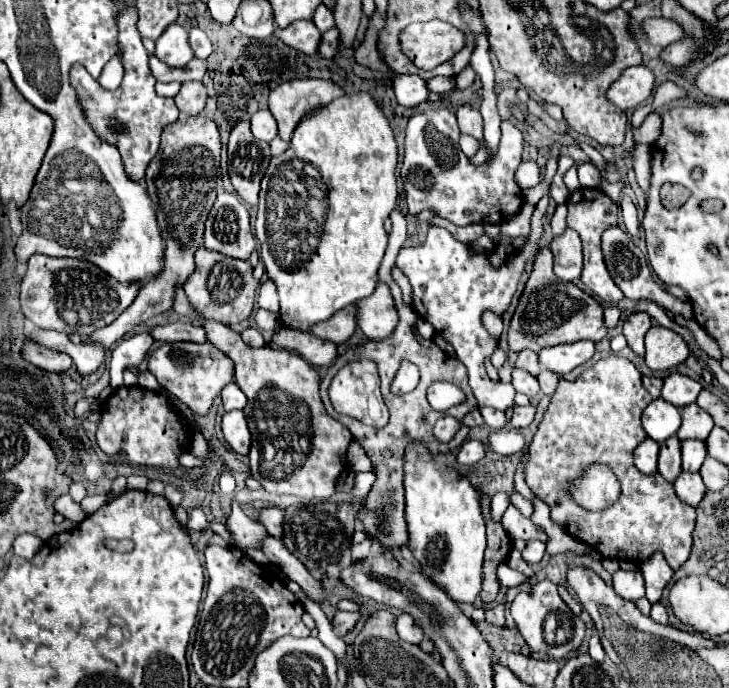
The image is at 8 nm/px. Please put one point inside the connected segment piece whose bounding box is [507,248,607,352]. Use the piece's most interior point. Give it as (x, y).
(550, 312)

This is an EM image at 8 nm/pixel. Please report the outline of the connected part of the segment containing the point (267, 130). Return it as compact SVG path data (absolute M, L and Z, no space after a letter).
M261 110L251 118L251 132L257 140L271 142L277 136L277 124L269 110Z

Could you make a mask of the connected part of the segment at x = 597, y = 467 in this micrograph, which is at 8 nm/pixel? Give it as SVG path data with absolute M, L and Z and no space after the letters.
M591 464L569 484L571 498L587 510L605 510L621 492L619 480L605 464Z

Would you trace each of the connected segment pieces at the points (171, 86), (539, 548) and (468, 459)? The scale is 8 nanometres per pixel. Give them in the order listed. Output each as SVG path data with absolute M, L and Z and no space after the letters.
M157 82L155 84L155 90L159 96L175 96L179 92L181 84L179 82L169 82L169 84L163 84L163 82Z
M527 540L527 546L523 550L523 558L527 562L537 564L537 562L541 562L543 554L545 554L545 544L541 540Z
M467 440L467 442L461 446L461 450L459 450L459 454L457 454L455 460L457 460L457 464L475 464L475 462L479 462L483 456L485 456L483 444L477 442L477 440Z

